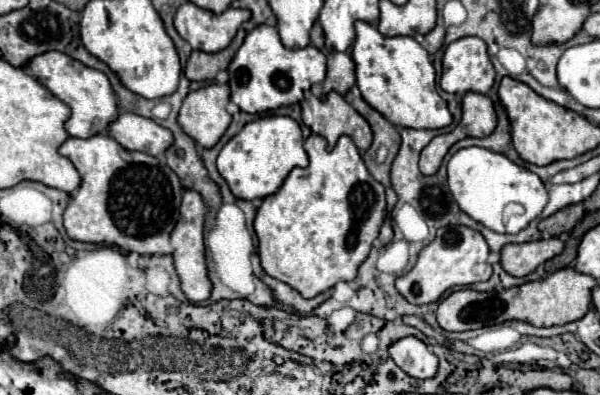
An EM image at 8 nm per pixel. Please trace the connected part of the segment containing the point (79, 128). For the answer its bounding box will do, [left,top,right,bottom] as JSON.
[27,52,119,138]

